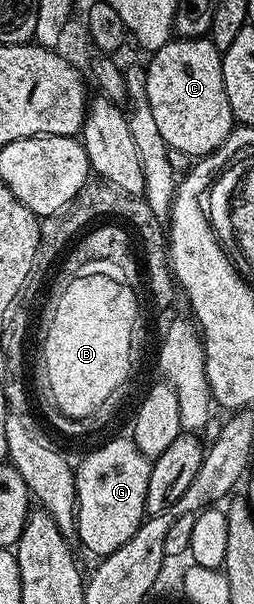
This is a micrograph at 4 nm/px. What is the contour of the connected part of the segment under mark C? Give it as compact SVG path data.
M171 38L164 46L155 50L149 59L150 64L145 65L148 103L168 148L180 150L192 158L201 158L214 152L236 127L234 111L224 90L222 52L209 38Z

